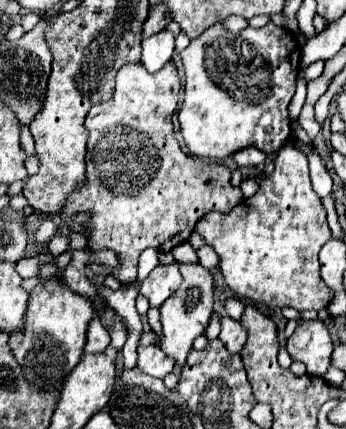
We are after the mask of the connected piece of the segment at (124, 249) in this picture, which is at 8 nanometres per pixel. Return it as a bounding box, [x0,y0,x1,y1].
[62,61,242,283]

